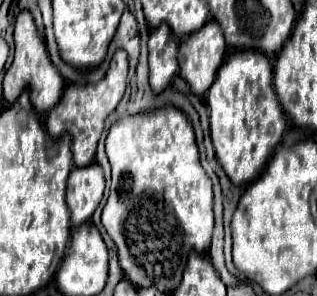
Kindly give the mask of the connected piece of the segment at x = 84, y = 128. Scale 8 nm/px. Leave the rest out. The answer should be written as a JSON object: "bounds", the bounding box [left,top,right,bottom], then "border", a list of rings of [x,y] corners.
{"bounds":[46,51,128,167],"border":[[[116,51],[112,57],[110,69],[106,77],[98,83],[90,83],[86,87],[80,85],[68,85],[60,103],[52,107],[52,111],[46,117],[46,129],[52,137],[62,137],[62,133],[68,133],[72,139],[72,155],[74,155],[74,165],[76,167],[88,167],[88,163],[94,161],[96,155],[96,145],[104,129],[106,117],[116,109],[118,101],[124,95],[126,89],[126,75],[128,75],[128,57],[124,51]]]}

